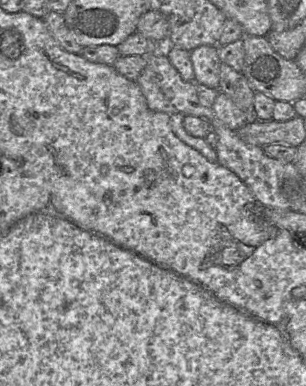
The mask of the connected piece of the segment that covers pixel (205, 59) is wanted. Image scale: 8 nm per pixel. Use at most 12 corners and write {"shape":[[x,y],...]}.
{"shape":[[218,46],[190,51],[194,82],[219,89]]}

